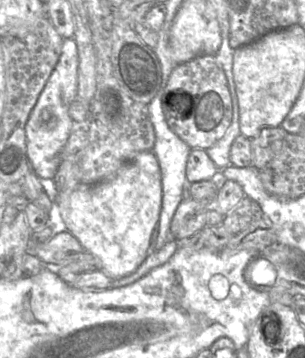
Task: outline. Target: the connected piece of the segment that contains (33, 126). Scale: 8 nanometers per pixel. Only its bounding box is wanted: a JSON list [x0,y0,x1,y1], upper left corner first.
[25,38,78,180]

